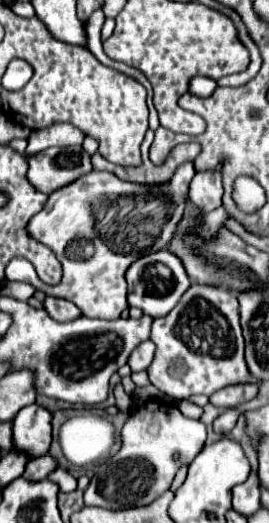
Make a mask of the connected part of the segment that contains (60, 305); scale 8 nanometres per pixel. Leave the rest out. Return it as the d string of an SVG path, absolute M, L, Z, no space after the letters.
M47 296L43 300L43 308L47 310L47 314L57 320L57 322L67 322L67 320L73 320L77 316L81 316L81 310L69 302L69 300L63 300L63 298L53 298L53 296Z

